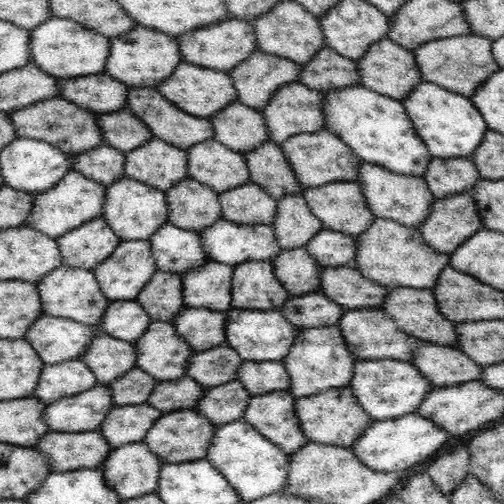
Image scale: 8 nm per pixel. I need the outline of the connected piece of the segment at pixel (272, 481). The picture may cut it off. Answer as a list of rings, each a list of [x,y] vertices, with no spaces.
[[[244,419],[219,424],[215,428],[205,459],[225,476],[240,498],[248,502],[281,492],[287,483],[289,454],[282,452],[272,441],[264,438]]]

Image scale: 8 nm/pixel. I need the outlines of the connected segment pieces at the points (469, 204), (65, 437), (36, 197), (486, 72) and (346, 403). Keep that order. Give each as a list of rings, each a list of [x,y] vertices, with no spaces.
[[[463,191],[450,197],[436,199],[432,204],[429,215],[417,226],[421,234],[423,244],[427,244],[436,252],[451,253],[456,250],[473,232],[480,230],[483,220],[480,218],[479,210],[475,207],[474,199],[470,192]]]
[[[48,431],[34,446],[49,460],[51,472],[94,469],[114,449],[98,431],[67,433]]]
[[[70,169],[52,190],[32,193],[32,199],[33,205],[25,226],[55,239],[79,227],[83,222],[101,216],[103,205],[106,204],[106,187],[81,172]]]
[[[472,33],[451,36],[447,39],[428,41],[415,48],[413,54],[425,82],[470,98],[476,92],[476,88],[480,88],[488,80],[488,76],[501,70],[492,55],[492,41]]]
[[[348,387],[331,388],[326,391],[316,392],[310,396],[303,396],[295,400],[296,416],[300,428],[310,442],[324,445],[351,448],[360,438],[364,429],[375,421],[362,407]]]

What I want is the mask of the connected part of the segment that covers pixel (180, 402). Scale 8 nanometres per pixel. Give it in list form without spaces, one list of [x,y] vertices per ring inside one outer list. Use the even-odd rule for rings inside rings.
[[[186,375],[179,379],[161,380],[155,384],[146,403],[166,413],[194,409],[206,389]]]

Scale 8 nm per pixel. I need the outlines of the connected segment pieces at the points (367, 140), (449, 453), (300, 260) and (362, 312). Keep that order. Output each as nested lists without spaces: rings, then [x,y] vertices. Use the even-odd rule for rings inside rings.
[[[350,86],[324,91],[325,131],[339,136],[362,161],[386,167],[401,175],[422,177],[434,156],[416,135],[402,102],[380,95],[368,88]]]
[[[466,445],[449,448],[432,458],[425,472],[434,479],[440,491],[450,497],[454,487],[470,473],[469,456]]]
[[[296,247],[291,249],[282,249],[277,259],[272,262],[275,275],[279,283],[292,295],[300,296],[301,294],[319,292],[320,271],[324,268],[318,264],[305,247]]]
[[[380,308],[347,309],[337,326],[348,345],[348,350],[356,359],[394,359],[411,362],[413,350],[424,343],[398,329],[393,318]]]

